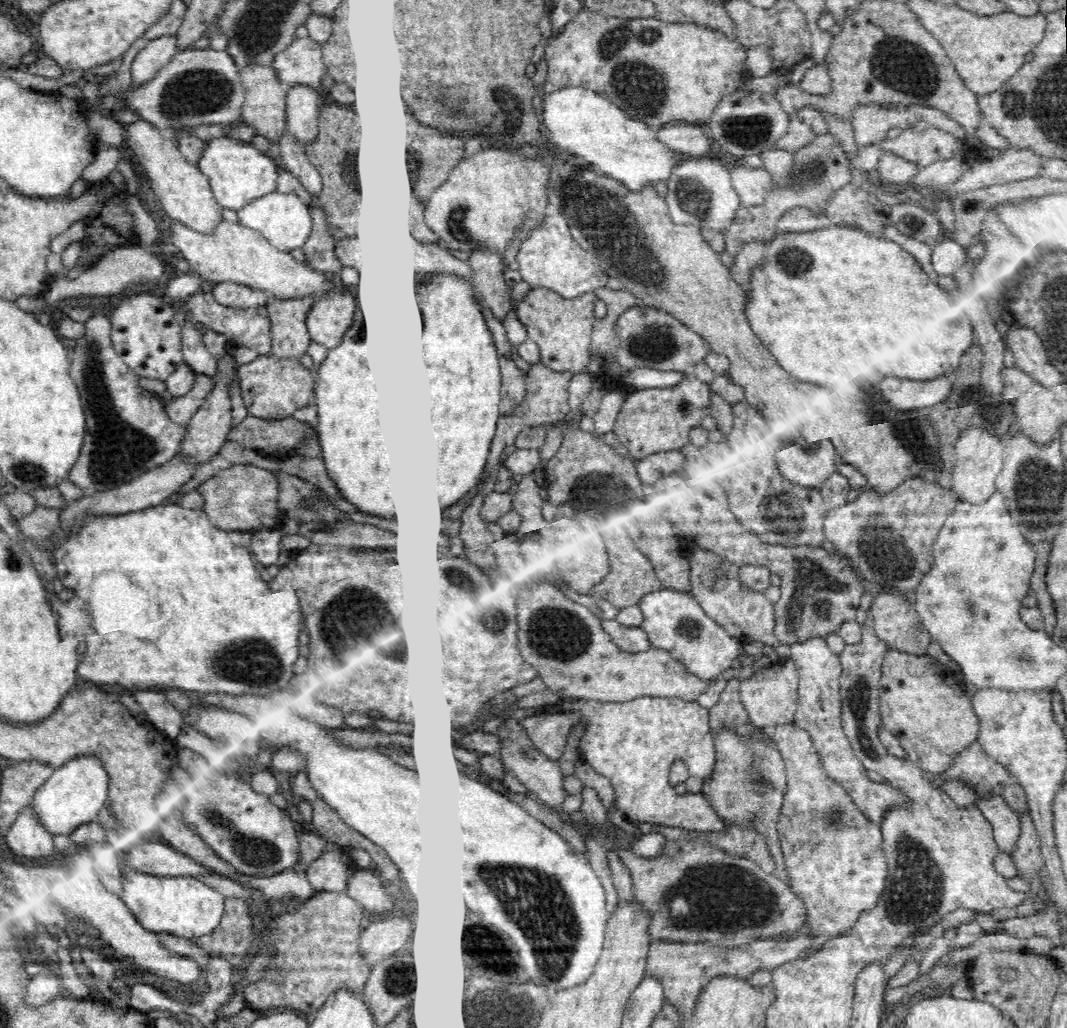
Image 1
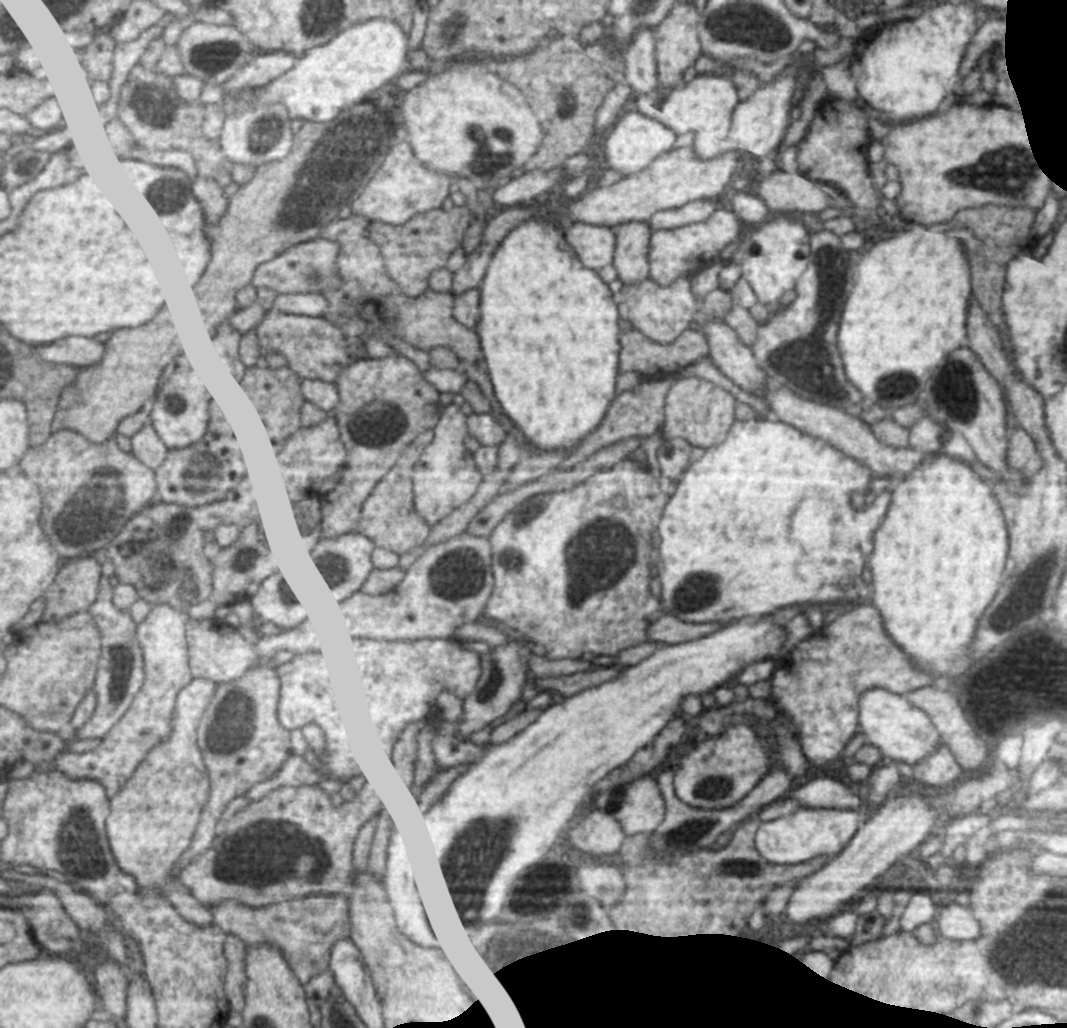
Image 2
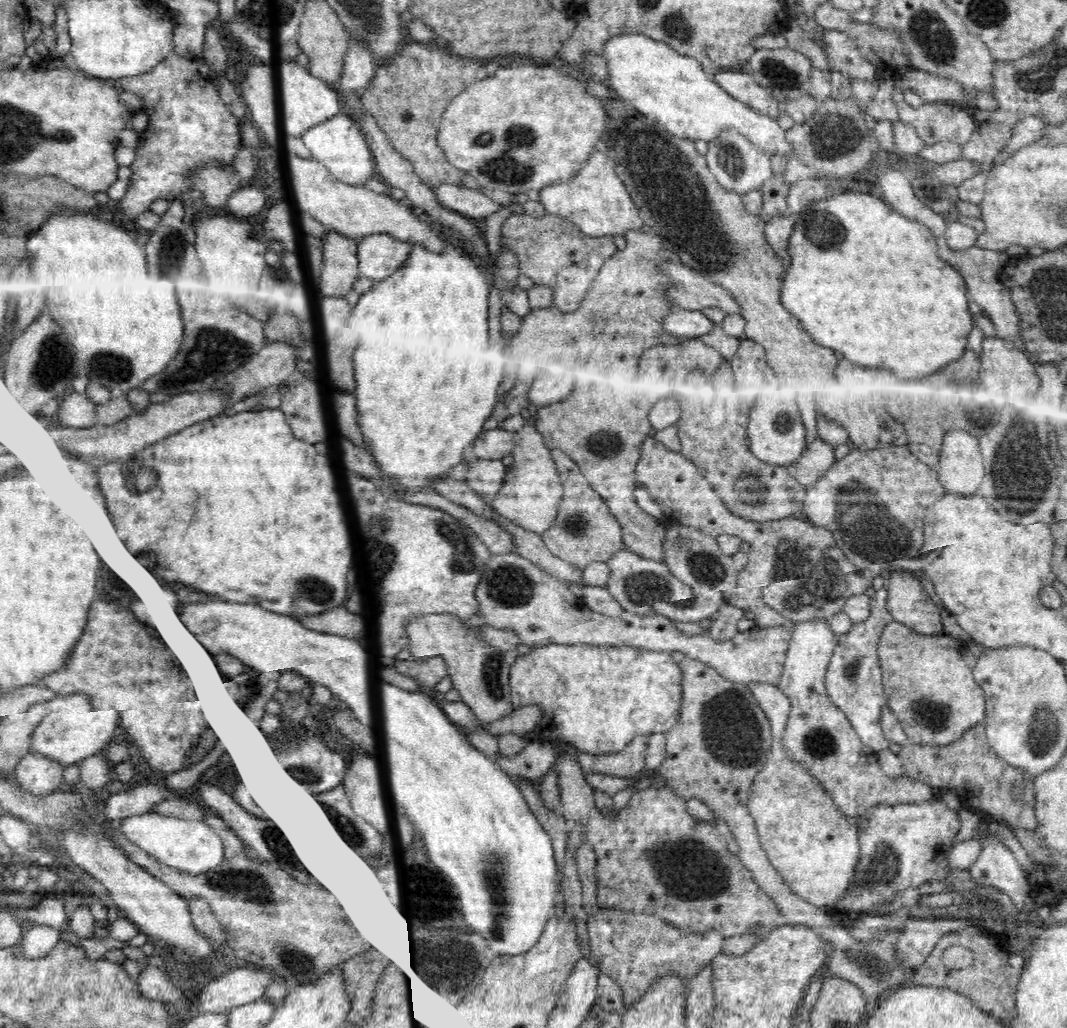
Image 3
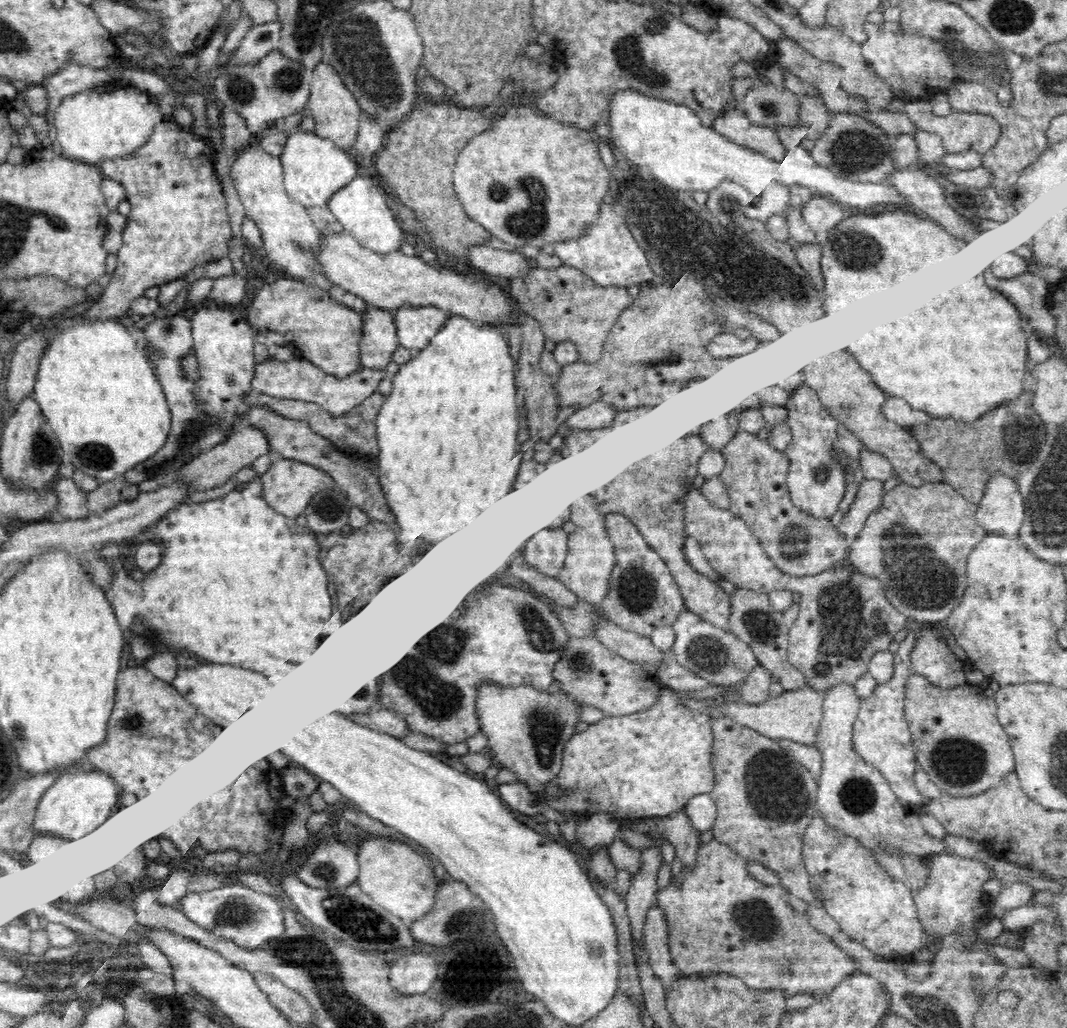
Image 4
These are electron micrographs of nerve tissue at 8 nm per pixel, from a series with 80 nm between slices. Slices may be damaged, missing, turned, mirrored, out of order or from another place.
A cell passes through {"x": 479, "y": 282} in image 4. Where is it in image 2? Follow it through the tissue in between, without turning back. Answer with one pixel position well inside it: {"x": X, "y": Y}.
{"x": 677, "y": 176}

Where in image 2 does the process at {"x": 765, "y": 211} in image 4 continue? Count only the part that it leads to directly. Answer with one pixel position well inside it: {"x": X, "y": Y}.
{"x": 263, "y": 136}

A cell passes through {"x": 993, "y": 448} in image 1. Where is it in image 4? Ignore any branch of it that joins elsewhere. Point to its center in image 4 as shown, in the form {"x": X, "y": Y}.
{"x": 1002, "y": 511}

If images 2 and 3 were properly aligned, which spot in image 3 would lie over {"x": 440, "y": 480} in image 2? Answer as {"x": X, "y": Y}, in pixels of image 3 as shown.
{"x": 536, "y": 494}

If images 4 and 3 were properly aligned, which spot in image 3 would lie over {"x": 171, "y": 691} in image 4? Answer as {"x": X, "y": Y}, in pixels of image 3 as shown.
{"x": 149, "y": 630}

